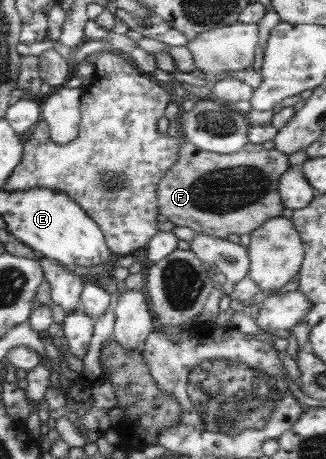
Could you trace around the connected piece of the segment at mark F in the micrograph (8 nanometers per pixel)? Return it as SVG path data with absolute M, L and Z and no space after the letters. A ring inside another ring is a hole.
M183 139L175 163L168 167L156 187L156 210L177 227L189 227L195 234L225 239L229 233L249 233L266 219L280 215L282 206L277 193L277 180L290 166L287 156L275 148L264 149L261 144L245 142L233 153L217 153L196 148Z

